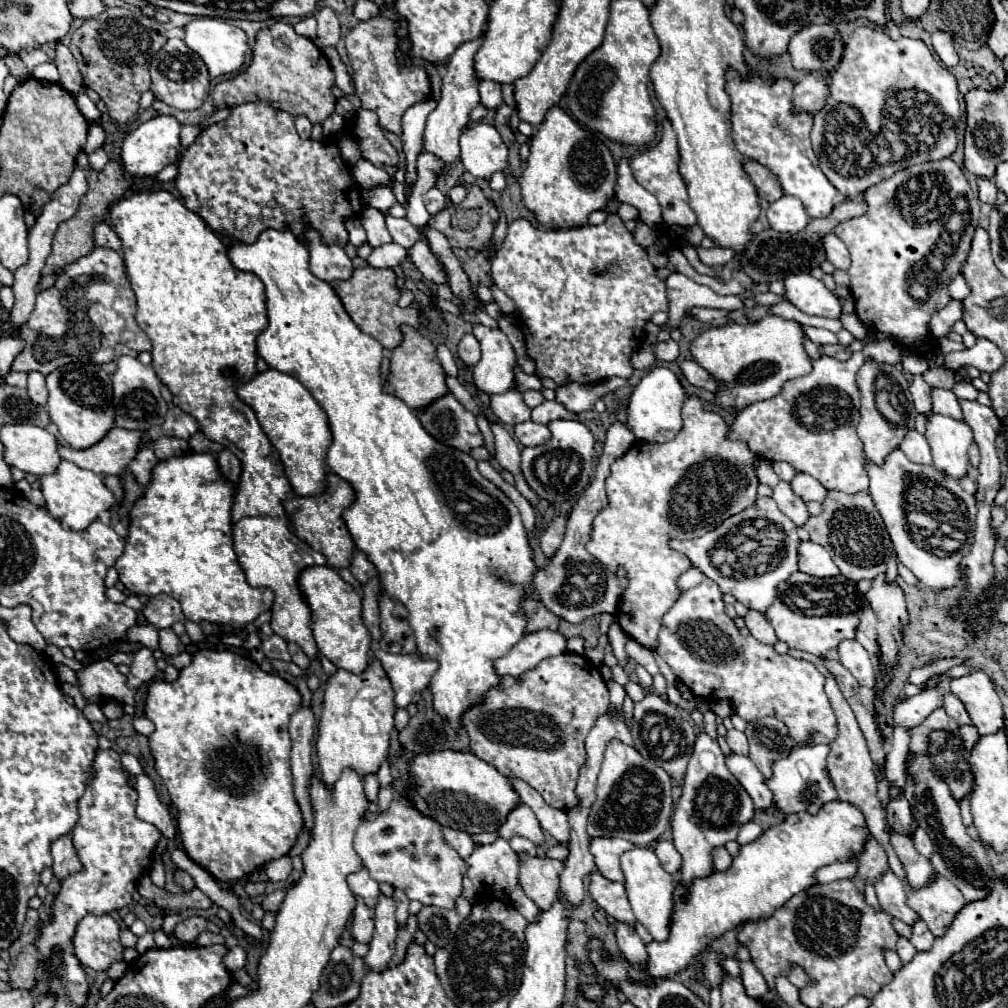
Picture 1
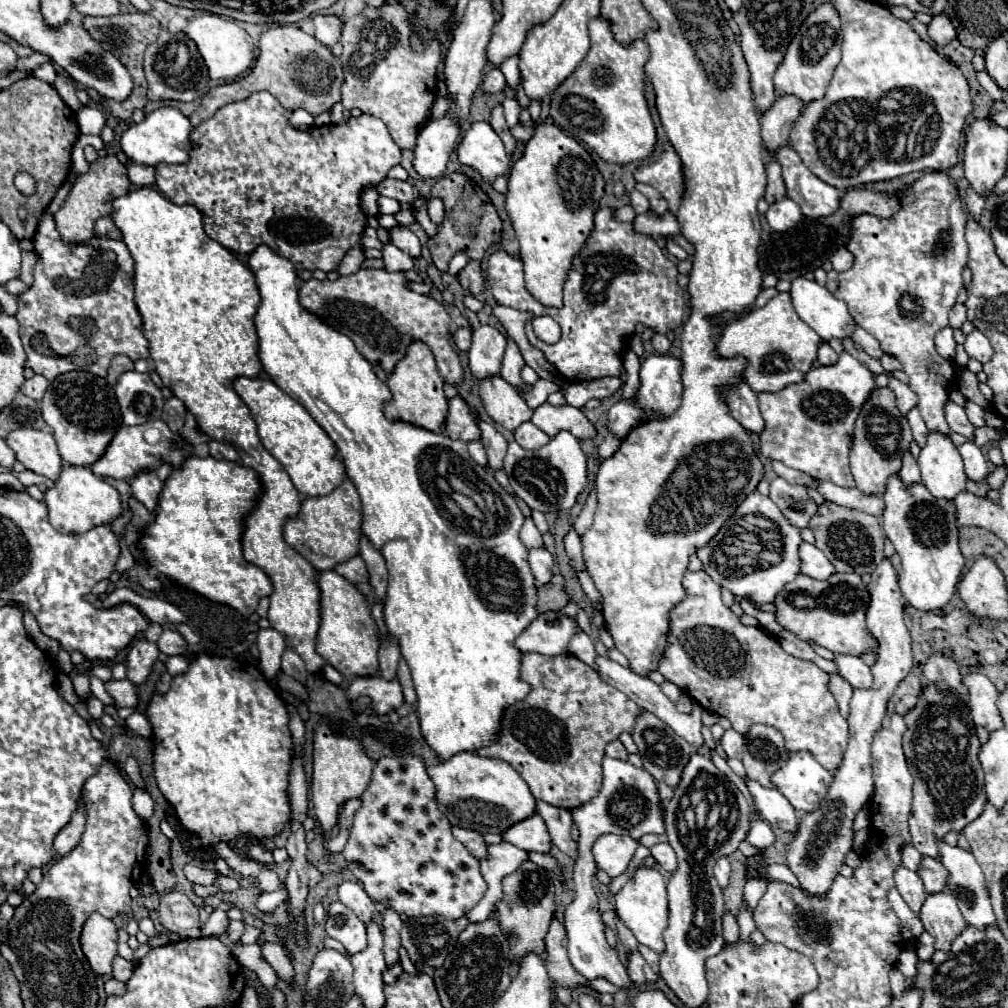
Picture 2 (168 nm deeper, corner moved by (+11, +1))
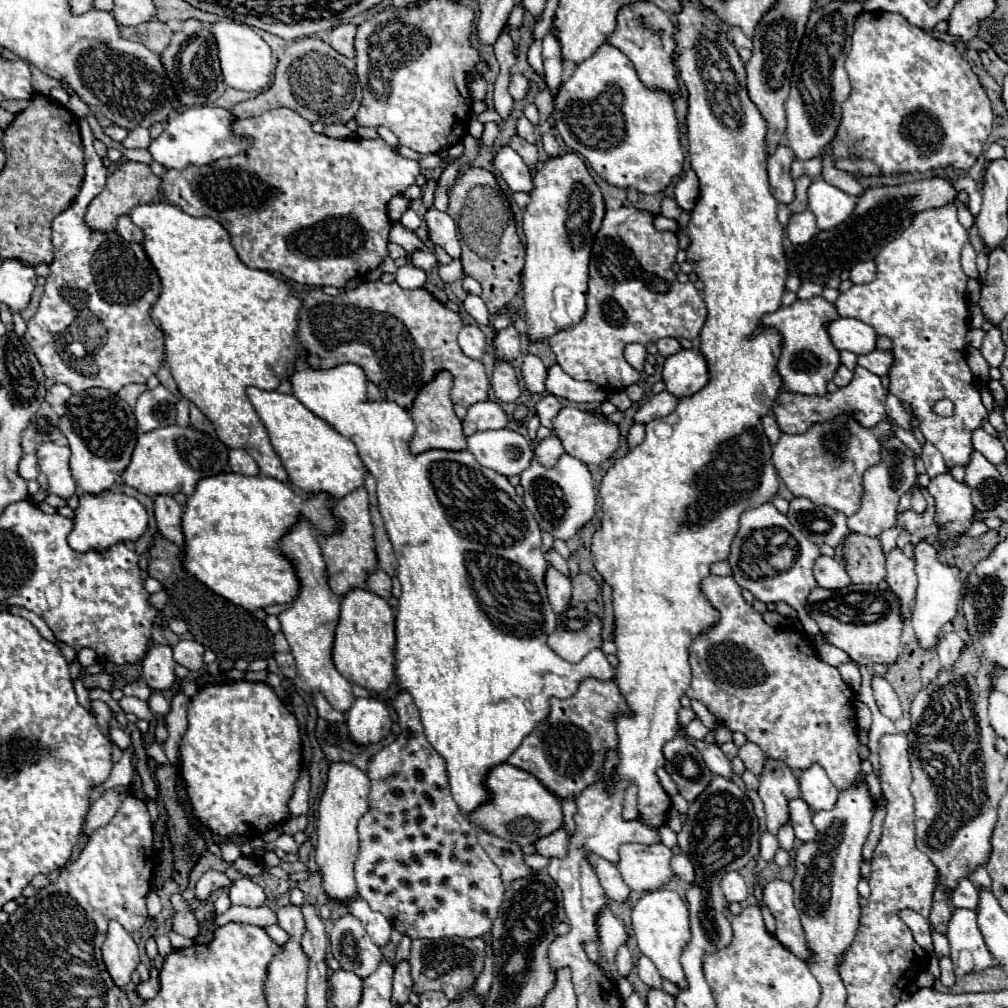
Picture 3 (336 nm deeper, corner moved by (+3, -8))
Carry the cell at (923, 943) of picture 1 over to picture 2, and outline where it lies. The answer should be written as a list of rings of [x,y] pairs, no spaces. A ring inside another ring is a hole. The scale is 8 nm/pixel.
[[[922,933],[918,945],[916,945],[916,953],[920,957],[920,961],[930,961],[932,955],[934,955],[934,939],[928,935],[928,933]]]

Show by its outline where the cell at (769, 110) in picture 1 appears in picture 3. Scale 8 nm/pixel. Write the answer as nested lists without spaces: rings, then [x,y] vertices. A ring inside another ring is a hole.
[[[812,180],[808,186],[808,210],[816,216],[820,230],[830,230],[848,220],[854,206],[854,198],[824,180]]]

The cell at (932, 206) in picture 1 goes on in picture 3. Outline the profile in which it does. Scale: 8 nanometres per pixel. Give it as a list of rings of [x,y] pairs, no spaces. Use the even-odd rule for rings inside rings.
[[[954,202],[920,212],[912,224],[874,258],[876,280],[854,284],[836,300],[840,316],[858,318],[870,324],[878,336],[892,340],[892,366],[888,392],[908,402],[920,422],[920,430],[944,456],[948,468],[968,464],[972,454],[970,432],[988,418],[980,400],[978,384],[966,364],[968,304],[964,288],[968,276],[960,268],[960,254],[968,242],[966,228],[958,222]],[[948,398],[954,404],[954,418],[932,412],[936,400]]]

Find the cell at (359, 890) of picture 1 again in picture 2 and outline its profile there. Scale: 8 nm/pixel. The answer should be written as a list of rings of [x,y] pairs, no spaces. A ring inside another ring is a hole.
[[[358,881],[342,883],[338,887],[338,895],[340,895],[340,901],[348,909],[352,909],[362,923],[370,923],[374,919],[374,913],[376,913],[374,901],[364,893],[364,887]]]

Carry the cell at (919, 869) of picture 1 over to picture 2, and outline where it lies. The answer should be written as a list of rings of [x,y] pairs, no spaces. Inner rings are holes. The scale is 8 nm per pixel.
[[[922,857],[922,865],[920,865],[918,875],[922,877],[924,889],[928,893],[944,891],[948,885],[948,877],[950,877],[946,867],[940,863],[940,859],[932,859],[932,857]]]

